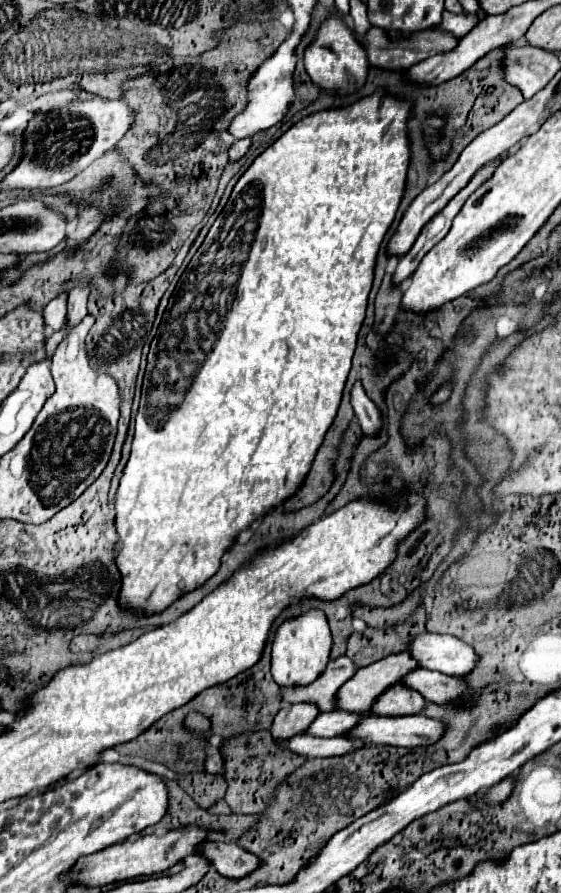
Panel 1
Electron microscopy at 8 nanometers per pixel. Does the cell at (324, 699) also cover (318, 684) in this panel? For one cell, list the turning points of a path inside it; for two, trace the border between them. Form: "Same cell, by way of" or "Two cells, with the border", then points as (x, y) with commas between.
Same cell, by way of (318, 692)

